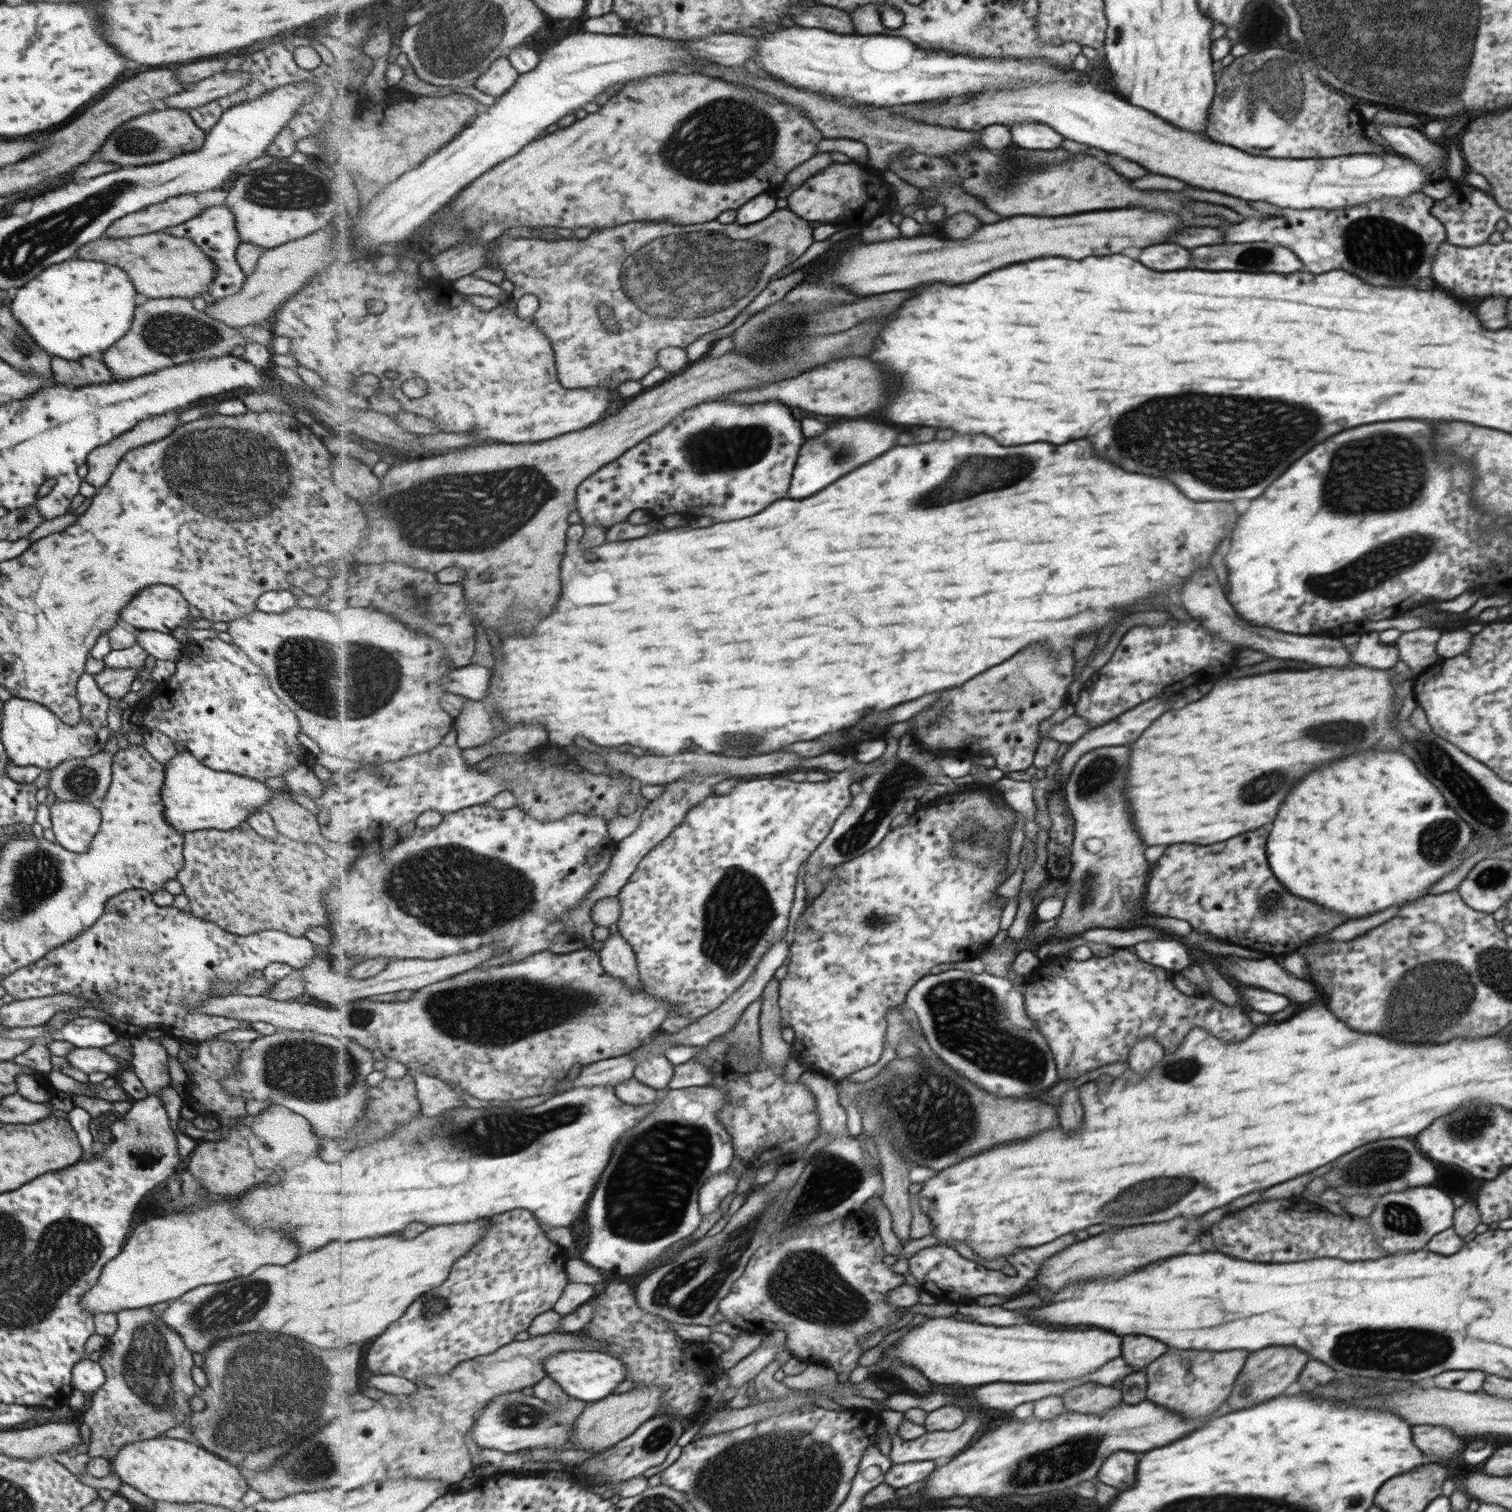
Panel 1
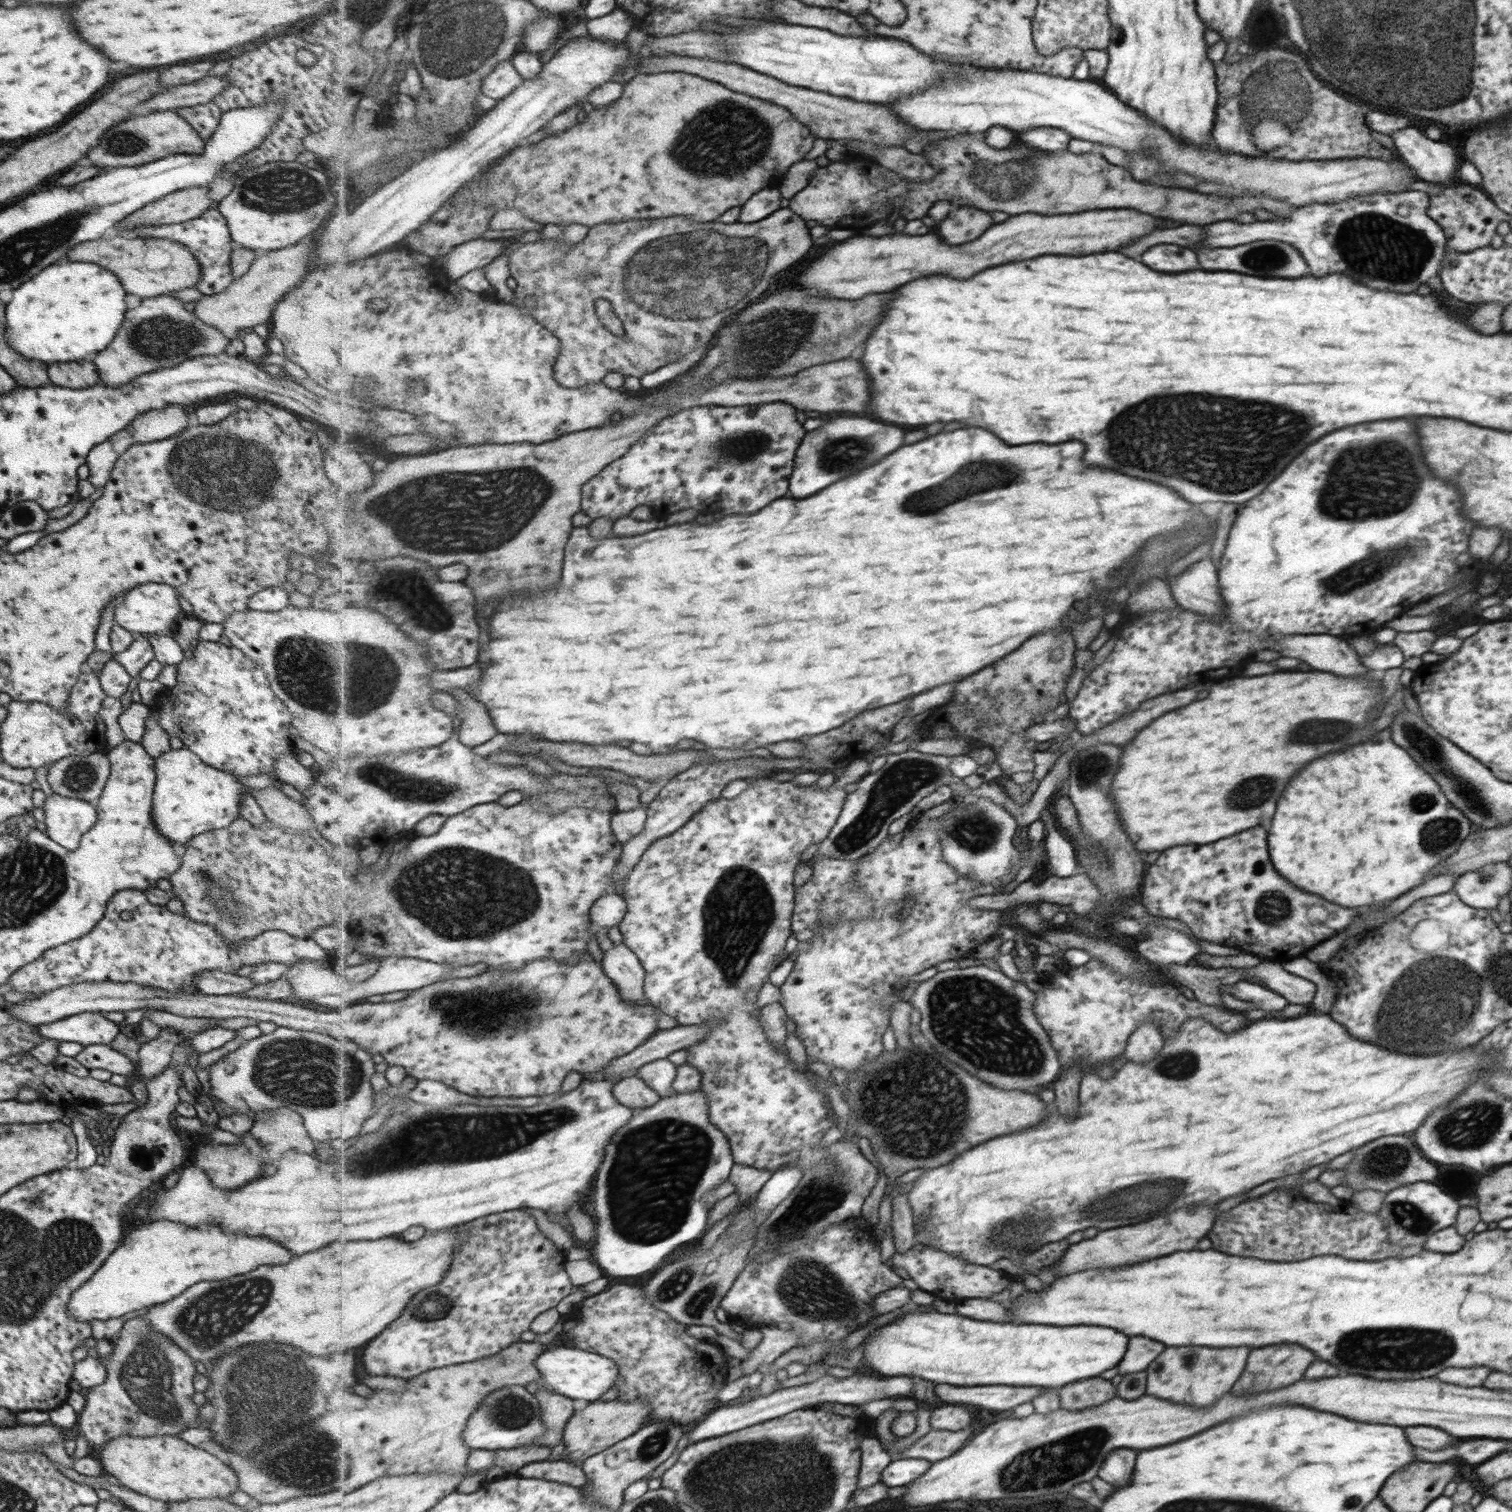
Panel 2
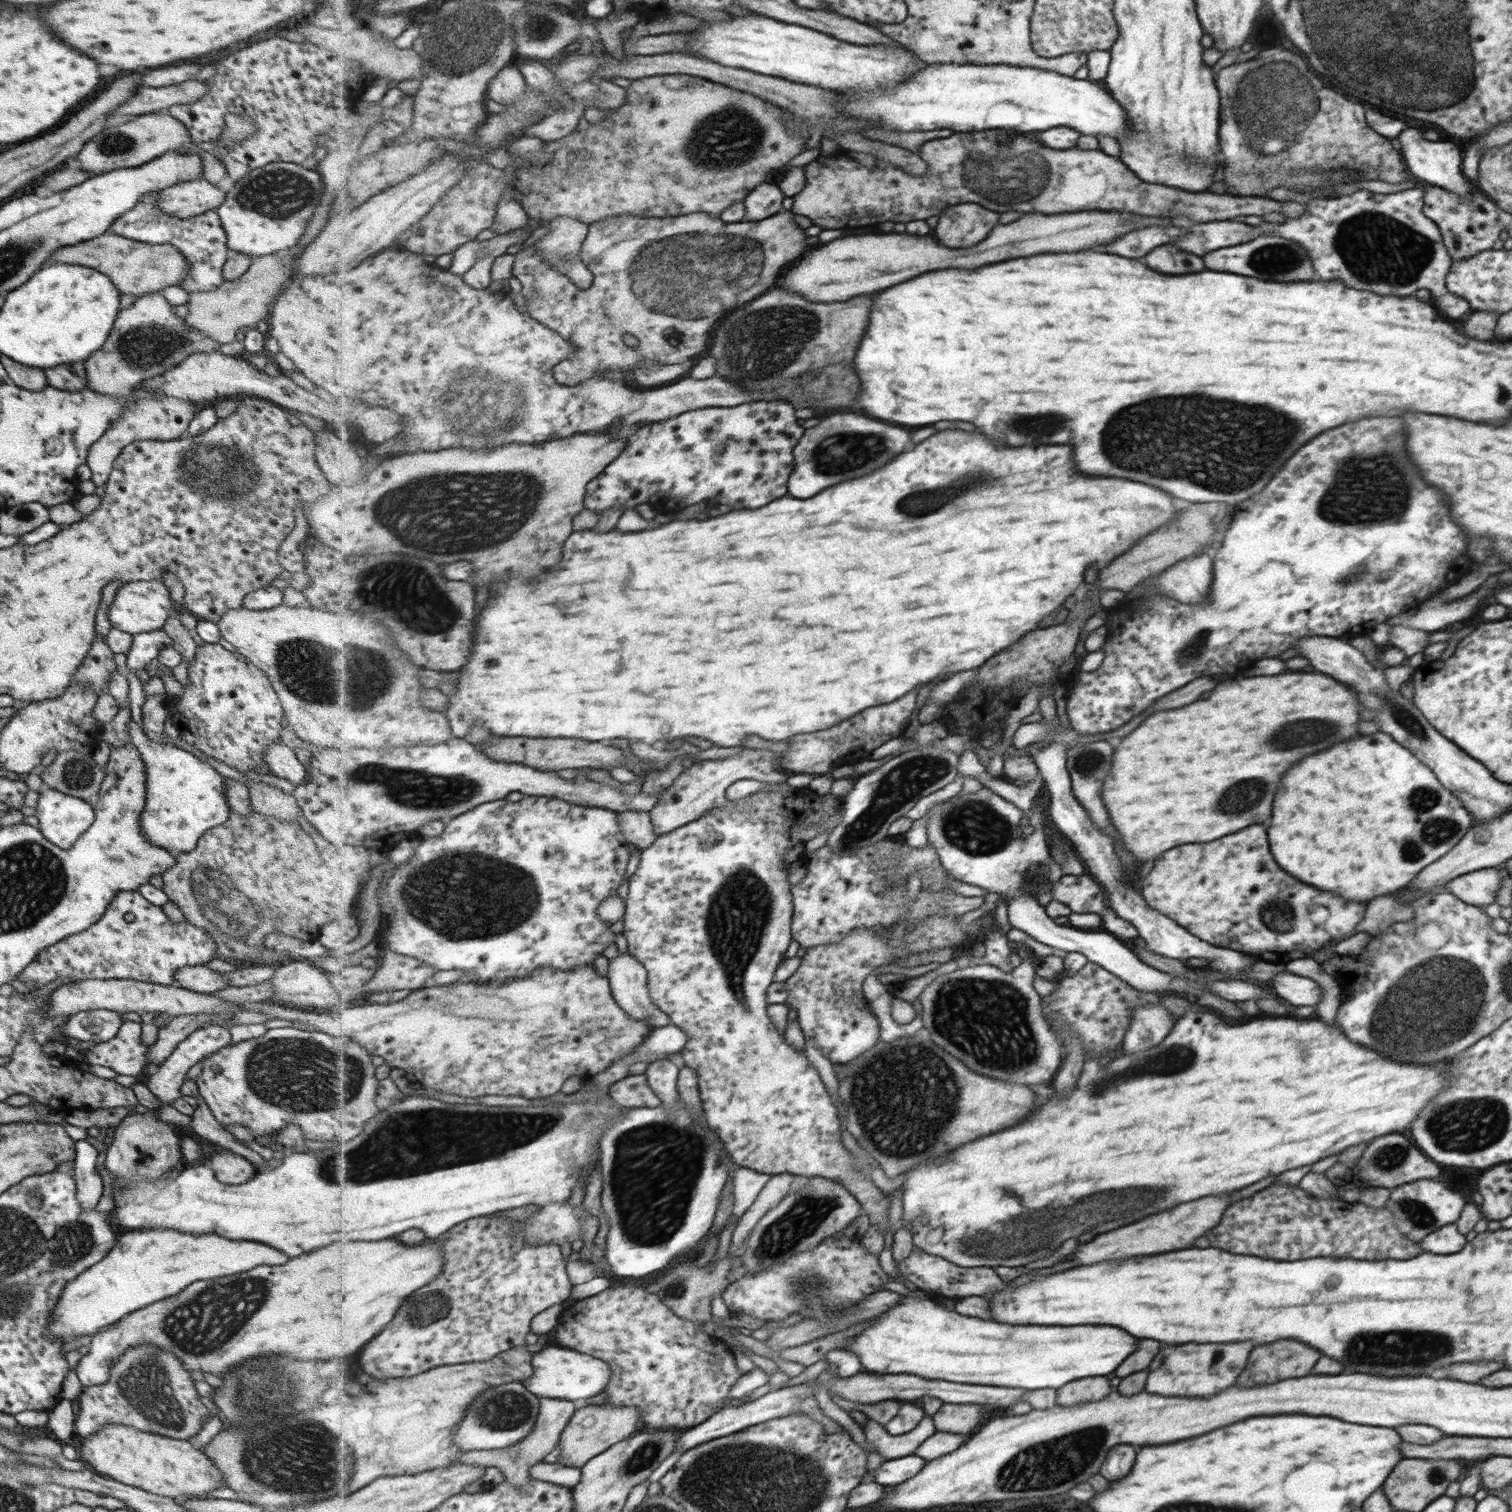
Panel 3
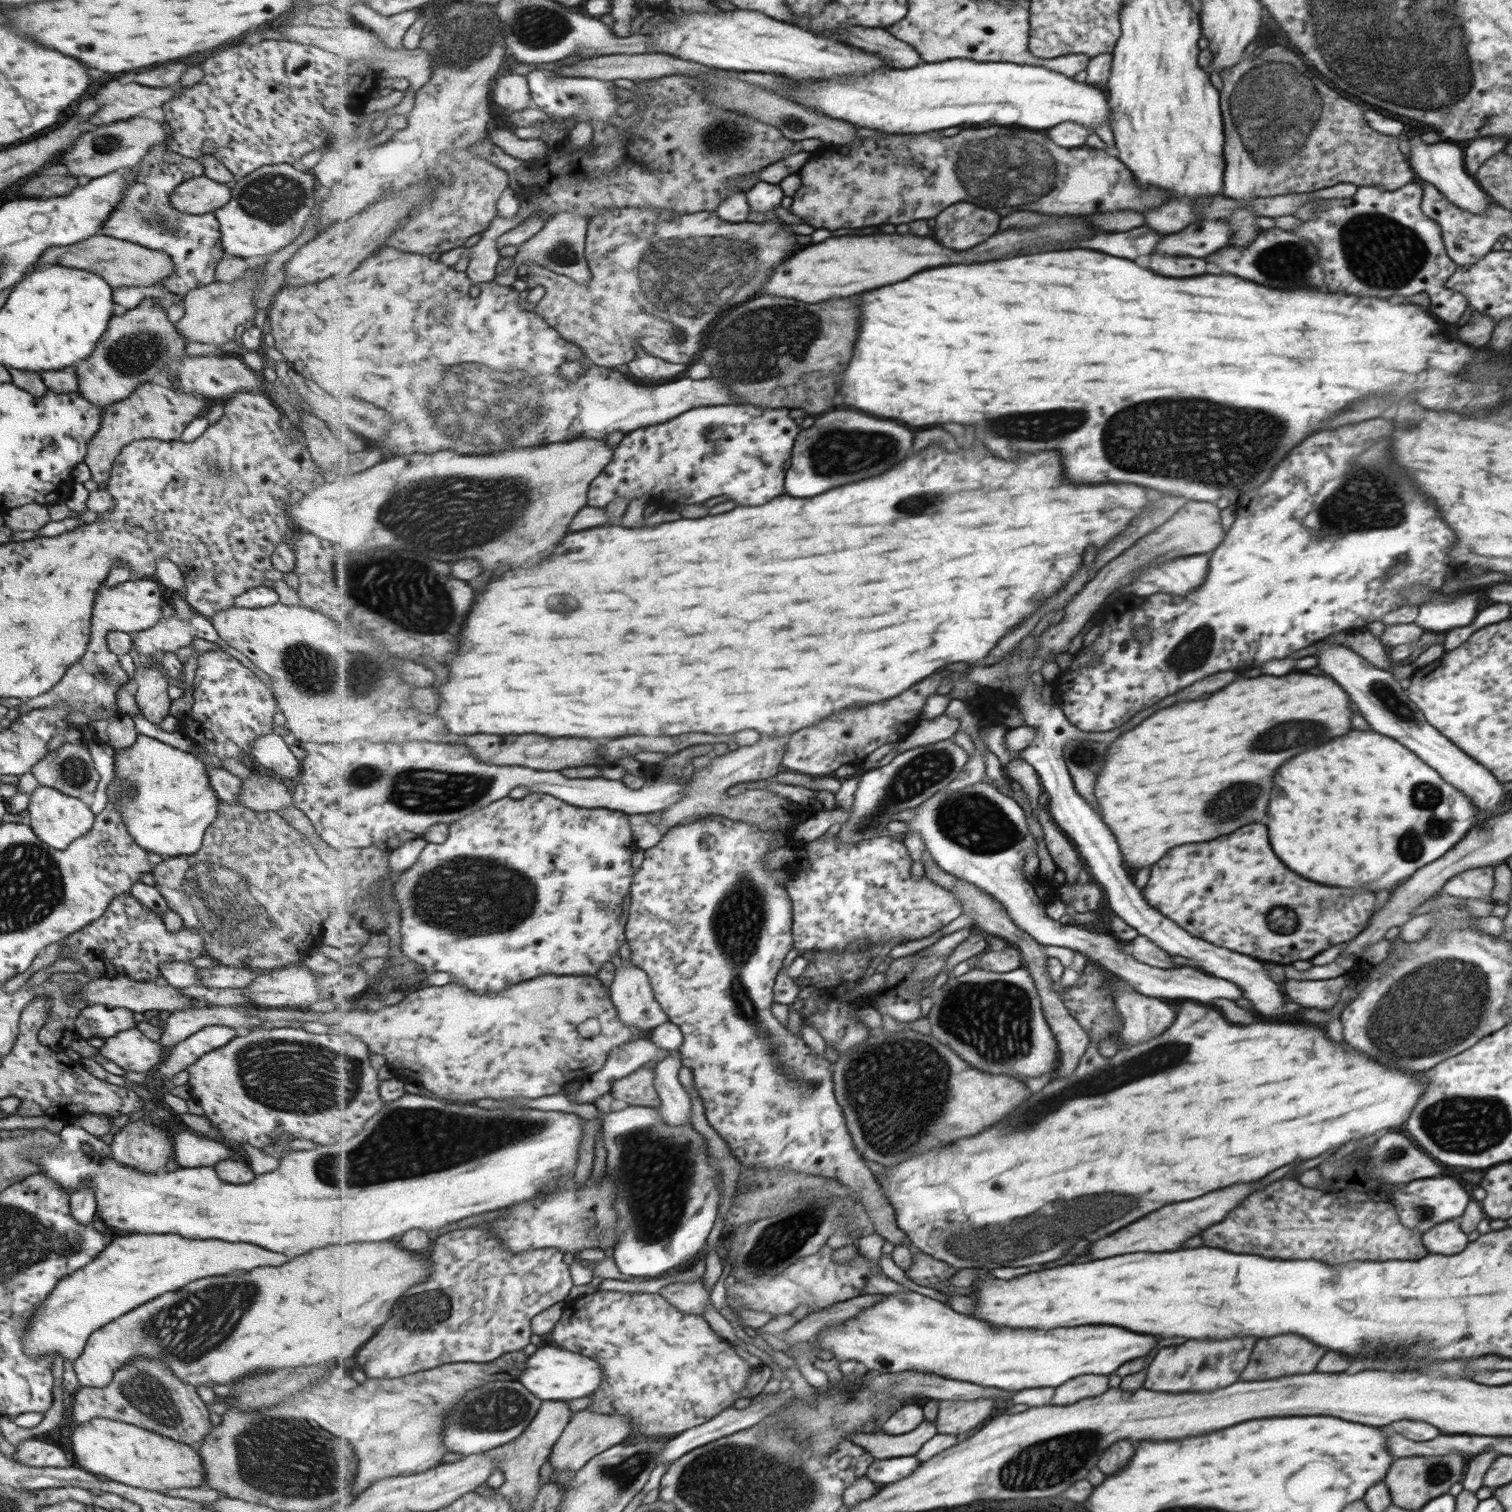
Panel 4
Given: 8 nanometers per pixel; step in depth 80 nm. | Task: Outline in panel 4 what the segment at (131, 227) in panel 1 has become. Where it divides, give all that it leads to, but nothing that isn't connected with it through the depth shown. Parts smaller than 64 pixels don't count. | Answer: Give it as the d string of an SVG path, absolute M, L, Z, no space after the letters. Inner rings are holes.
M202 174L181 182L170 193L169 201L178 212L202 215L228 204L232 193L226 183L218 183Z

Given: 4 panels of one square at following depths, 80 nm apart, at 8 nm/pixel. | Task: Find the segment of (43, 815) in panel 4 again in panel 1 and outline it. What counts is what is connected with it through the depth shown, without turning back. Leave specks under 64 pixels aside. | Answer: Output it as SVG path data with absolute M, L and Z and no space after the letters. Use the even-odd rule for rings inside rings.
M56 799L49 809L57 844L72 853L86 853L101 827L98 805Z

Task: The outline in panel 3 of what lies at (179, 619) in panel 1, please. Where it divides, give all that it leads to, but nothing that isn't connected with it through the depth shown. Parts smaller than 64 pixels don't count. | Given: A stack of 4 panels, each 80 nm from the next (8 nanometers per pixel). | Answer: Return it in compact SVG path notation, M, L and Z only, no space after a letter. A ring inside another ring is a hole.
M162 580L134 581L116 592L114 604L108 606L108 620L112 627L135 635L160 630L165 626L171 612L176 611L177 608L178 605L172 602L170 592Z

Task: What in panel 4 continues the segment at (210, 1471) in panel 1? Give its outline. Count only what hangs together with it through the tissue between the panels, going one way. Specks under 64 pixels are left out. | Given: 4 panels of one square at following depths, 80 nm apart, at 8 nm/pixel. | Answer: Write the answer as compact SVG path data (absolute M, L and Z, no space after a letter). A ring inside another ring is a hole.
M95 1418L74 1428L72 1436L73 1465L98 1477L115 1480L134 1488L166 1492L175 1488L198 1488L205 1484L205 1468L199 1452L190 1445L109 1418Z

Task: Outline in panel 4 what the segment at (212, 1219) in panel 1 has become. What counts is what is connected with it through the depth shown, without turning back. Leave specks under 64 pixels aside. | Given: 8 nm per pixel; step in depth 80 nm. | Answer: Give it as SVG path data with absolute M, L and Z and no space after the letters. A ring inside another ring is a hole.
M136 1234L111 1239L107 1247L92 1261L79 1268L76 1272L63 1276L46 1302L40 1304L38 1312L32 1320L28 1319L28 1325L24 1328L26 1335L22 1337L24 1354L32 1360L36 1358L56 1358L61 1356L64 1362L78 1359L84 1351L84 1344L97 1329L117 1320L119 1316L146 1304L148 1300L154 1300L166 1292L176 1292L178 1288L186 1286L188 1282L194 1282L198 1278L206 1276L222 1276L230 1274L234 1270L252 1270L256 1266L280 1266L288 1262L284 1254L268 1252L264 1248L258 1248L254 1244L222 1242L222 1240L186 1240L182 1236L174 1234Z

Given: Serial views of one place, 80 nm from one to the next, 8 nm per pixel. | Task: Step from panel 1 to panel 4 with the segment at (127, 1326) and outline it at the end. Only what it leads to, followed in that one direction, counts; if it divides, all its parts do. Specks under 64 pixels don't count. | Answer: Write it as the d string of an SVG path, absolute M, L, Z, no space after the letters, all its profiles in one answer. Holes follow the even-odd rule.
M138 1356L130 1364L120 1367L106 1388L78 1388L71 1405L72 1418L78 1424L86 1424L95 1418L120 1420L191 1446L212 1430L210 1412L198 1396L197 1388L178 1379L160 1360Z

